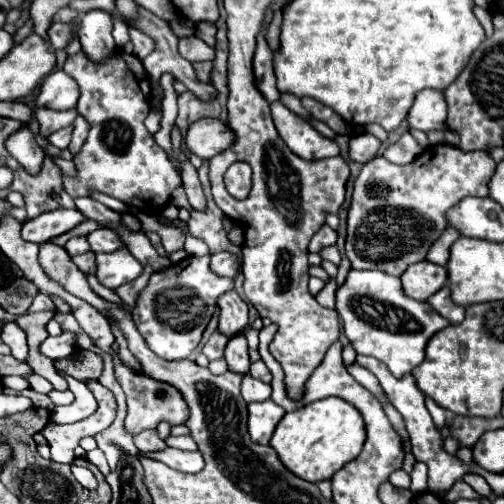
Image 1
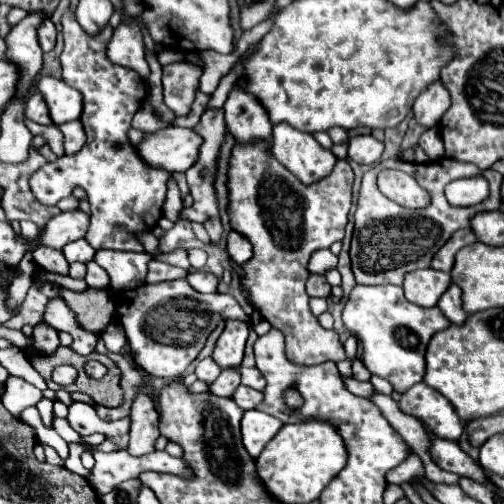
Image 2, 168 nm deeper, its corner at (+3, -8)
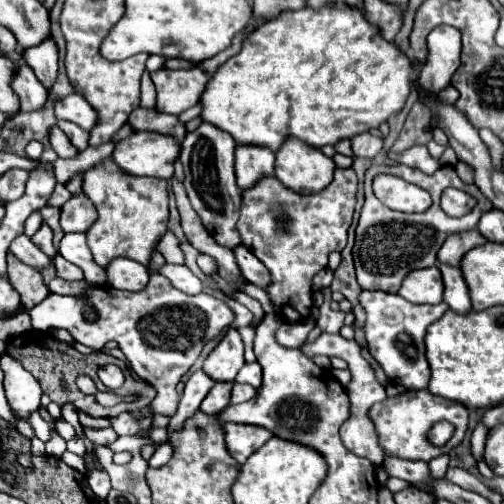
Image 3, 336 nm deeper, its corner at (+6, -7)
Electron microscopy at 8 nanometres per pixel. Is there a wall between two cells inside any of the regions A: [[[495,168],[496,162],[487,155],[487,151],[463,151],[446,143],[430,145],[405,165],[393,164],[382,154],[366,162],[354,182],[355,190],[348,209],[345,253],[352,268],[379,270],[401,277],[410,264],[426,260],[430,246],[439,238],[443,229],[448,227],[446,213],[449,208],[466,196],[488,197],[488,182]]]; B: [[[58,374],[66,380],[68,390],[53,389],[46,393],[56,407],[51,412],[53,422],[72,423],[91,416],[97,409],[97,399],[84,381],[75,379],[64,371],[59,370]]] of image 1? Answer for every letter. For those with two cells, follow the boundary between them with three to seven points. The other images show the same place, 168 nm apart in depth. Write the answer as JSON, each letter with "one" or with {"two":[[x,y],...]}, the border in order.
{"A":"one","B":{"two":[[68,390],[73,394],[73,401],[68,404],[55,406]]}}

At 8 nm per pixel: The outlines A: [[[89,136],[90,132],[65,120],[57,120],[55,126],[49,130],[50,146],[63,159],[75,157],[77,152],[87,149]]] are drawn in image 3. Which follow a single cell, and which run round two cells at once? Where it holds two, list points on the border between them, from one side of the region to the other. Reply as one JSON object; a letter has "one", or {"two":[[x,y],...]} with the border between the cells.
{"A":{"two":[[56,124],[67,138],[77,151]]}}

